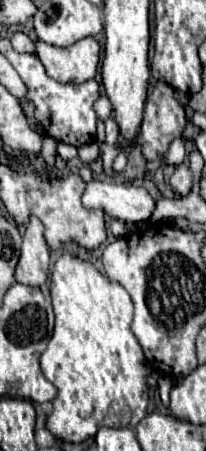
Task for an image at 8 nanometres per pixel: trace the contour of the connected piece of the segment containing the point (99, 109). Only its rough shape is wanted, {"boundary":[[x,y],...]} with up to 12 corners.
{"boundary":[[106,95],[94,103],[94,111],[102,121],[112,115],[112,105]]}

